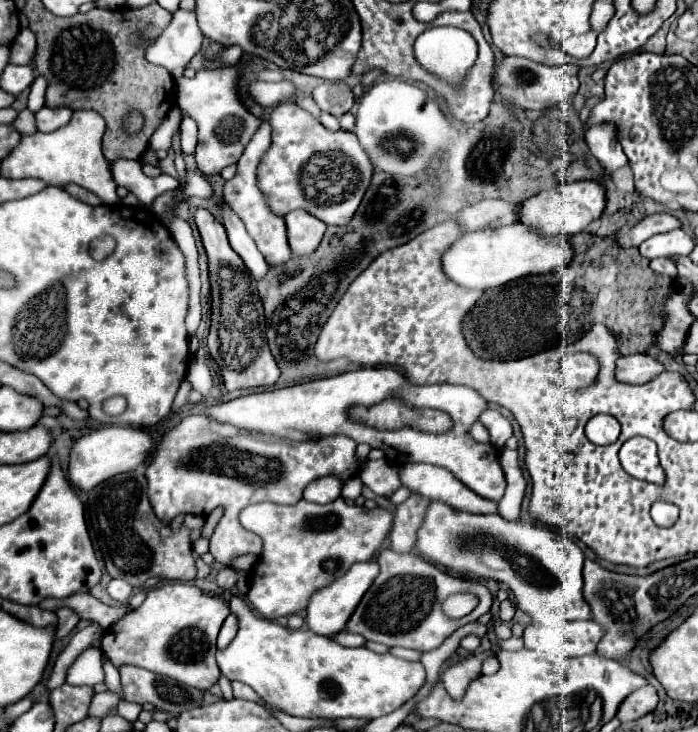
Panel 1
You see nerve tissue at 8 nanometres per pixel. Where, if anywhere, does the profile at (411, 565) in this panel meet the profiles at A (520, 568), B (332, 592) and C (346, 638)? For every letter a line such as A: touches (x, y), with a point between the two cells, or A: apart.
A: touches (445, 568)
B: touches (364, 593)
C: touches (356, 633)

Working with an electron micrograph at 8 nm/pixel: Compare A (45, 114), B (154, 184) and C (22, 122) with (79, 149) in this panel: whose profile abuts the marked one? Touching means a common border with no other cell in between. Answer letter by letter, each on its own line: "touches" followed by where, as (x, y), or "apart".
A: touches (57, 128)
B: touches (112, 175)
C: touches (30, 134)

